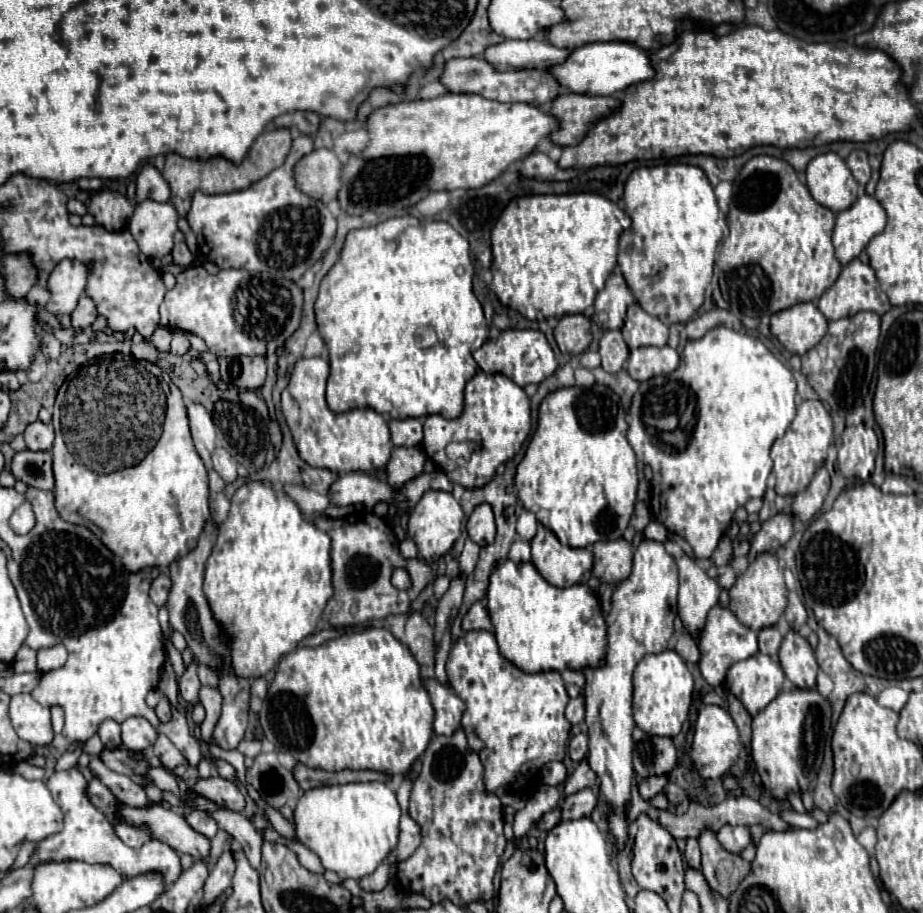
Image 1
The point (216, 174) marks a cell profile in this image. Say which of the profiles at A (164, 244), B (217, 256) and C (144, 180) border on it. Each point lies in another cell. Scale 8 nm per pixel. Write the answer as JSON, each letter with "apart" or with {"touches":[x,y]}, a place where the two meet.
{"A":{"touches":[175,208]},"B":{"touches":[243,188]},"C":{"touches":[168,185]}}

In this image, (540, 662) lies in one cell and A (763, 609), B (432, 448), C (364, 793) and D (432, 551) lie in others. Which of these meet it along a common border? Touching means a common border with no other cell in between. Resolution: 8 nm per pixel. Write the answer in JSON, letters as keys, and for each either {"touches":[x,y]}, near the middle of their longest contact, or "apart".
{"A":"apart","B":"apart","C":"apart","D":"apart"}

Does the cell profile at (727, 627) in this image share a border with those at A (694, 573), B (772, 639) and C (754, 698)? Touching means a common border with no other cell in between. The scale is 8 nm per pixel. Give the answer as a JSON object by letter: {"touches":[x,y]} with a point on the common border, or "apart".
{"A":{"touches":[705,620]},"B":{"touches":[757,642]},"C":{"touches":[737,661]}}

